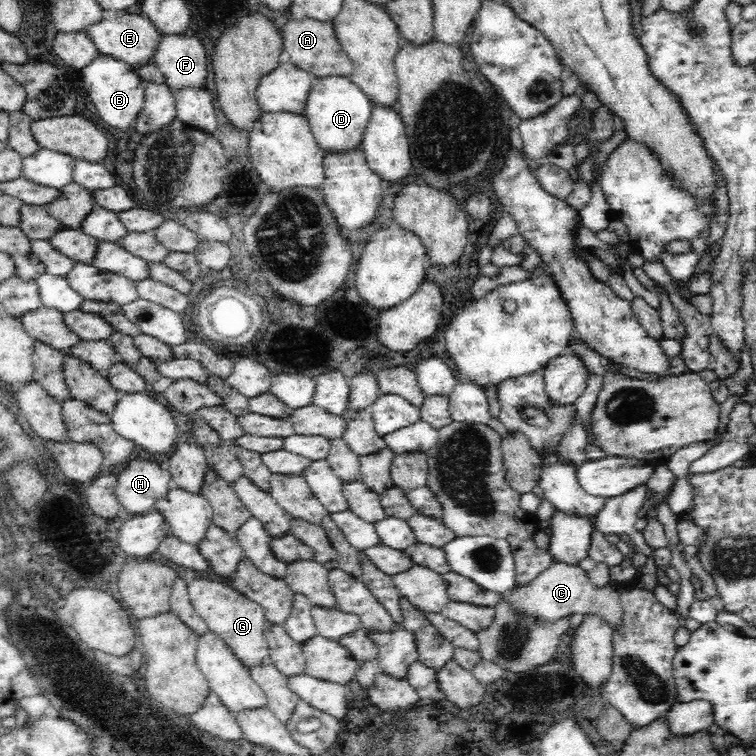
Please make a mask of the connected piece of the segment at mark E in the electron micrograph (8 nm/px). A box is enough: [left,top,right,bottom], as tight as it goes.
[87,10,162,69]

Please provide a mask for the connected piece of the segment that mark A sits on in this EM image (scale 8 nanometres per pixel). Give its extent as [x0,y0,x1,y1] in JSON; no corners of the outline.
[281,17,353,76]

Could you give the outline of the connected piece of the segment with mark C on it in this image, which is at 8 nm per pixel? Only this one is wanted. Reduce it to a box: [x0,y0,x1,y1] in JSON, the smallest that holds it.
[501,560,622,629]

